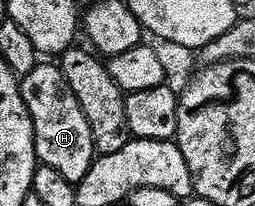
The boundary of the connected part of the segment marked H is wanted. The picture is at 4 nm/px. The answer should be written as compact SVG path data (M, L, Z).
M52 61L37 62L36 67L20 79L20 92L32 118L37 160L50 165L50 169L58 169L58 173L62 173L66 181L73 185L79 184L86 177L96 150L92 144L86 113L82 113L82 105L78 105L59 66Z

